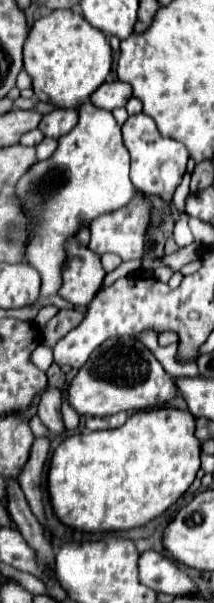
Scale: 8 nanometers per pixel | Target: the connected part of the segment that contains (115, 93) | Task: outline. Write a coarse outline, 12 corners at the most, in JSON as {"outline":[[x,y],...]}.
{"outline":[[104,82],[90,100],[98,108],[126,106],[132,88],[126,82]]}

